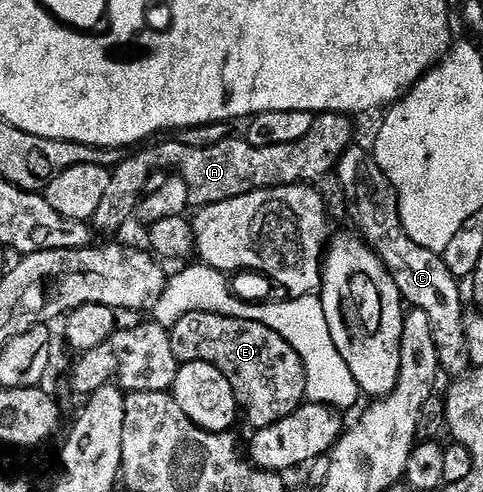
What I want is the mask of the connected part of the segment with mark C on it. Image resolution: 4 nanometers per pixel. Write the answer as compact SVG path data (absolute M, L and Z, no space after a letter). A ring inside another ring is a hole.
M359 144L349 146L336 166L334 178L344 189L344 202L348 205L353 224L360 229L357 230L359 237L384 261L390 276L394 276L394 284L398 284L401 299L411 309L421 310L430 316L437 343L463 343L466 338L466 313L464 302L460 299L461 283L448 271L441 255L430 252L430 248L422 248L422 244L414 244L414 240L406 236L396 195L375 157L369 151L367 154Z

